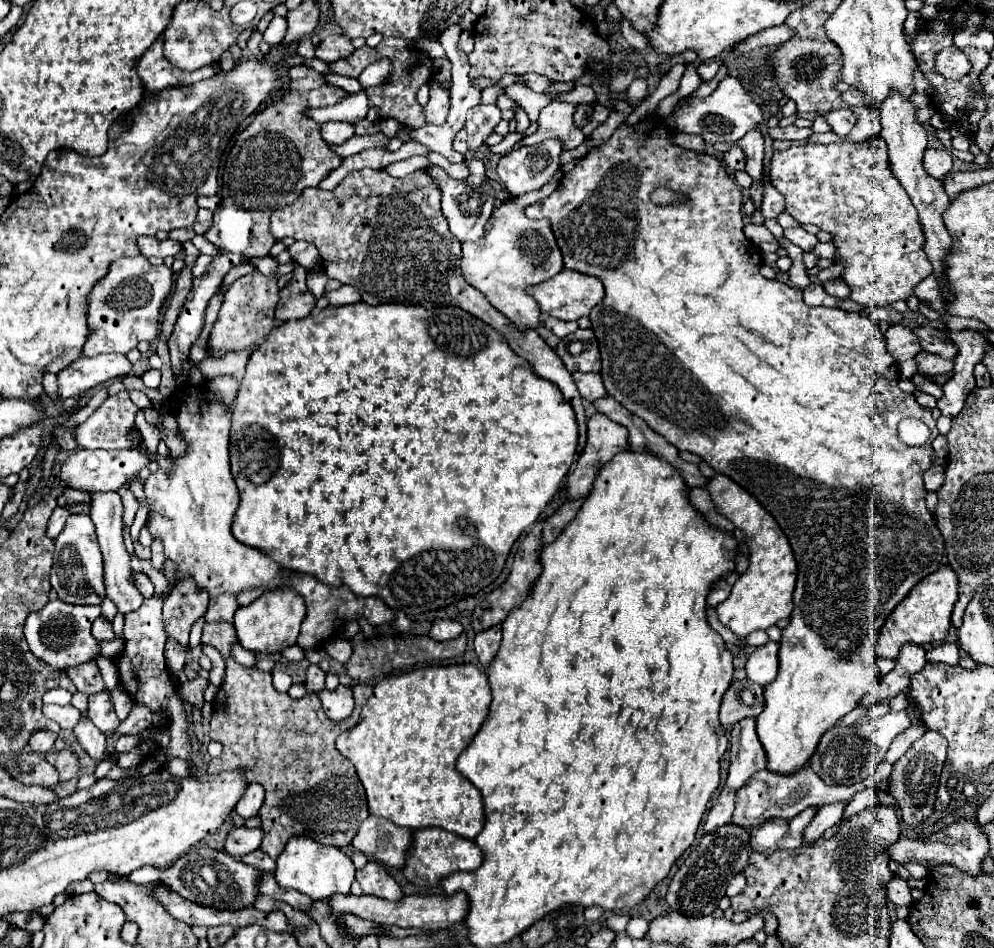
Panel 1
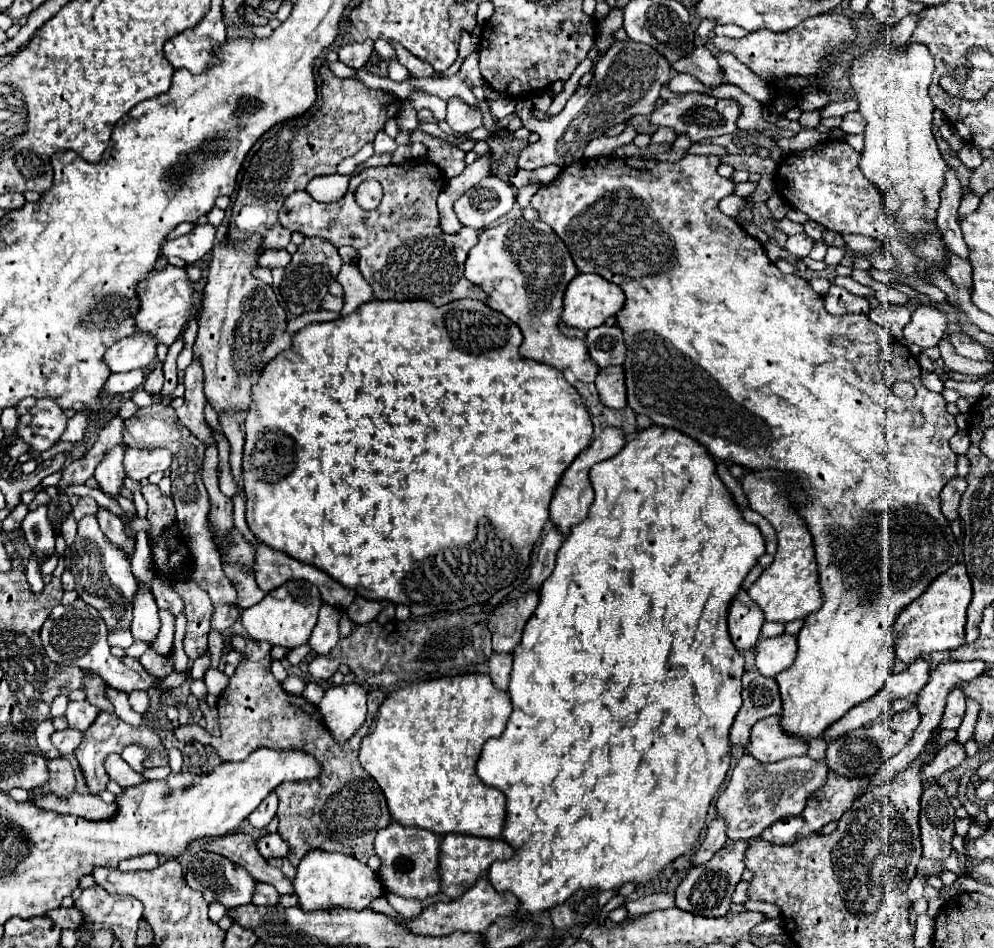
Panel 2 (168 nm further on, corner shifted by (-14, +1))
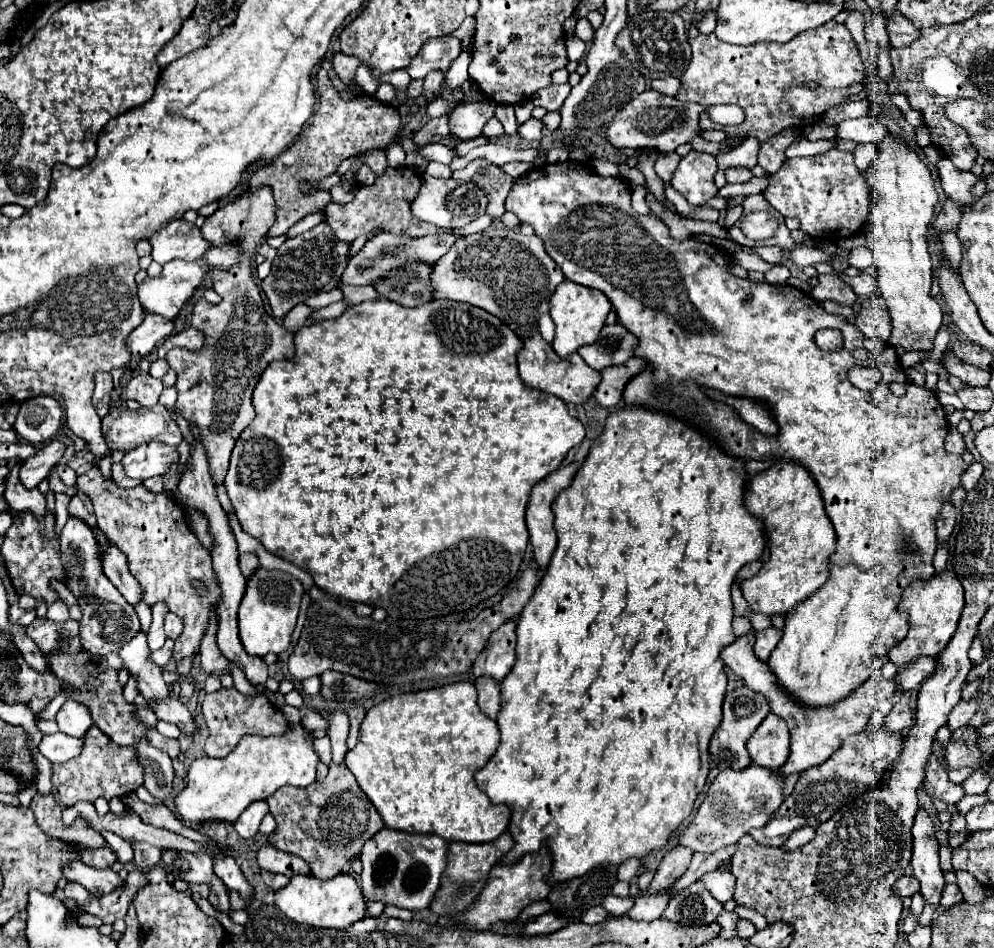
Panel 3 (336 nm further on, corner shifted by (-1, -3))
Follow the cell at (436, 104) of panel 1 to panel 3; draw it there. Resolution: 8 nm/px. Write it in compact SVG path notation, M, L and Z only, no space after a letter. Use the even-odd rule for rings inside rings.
M481 100L475 104L459 104L449 112L449 134L457 136L459 140L477 138L487 124L489 118L495 114L493 100Z

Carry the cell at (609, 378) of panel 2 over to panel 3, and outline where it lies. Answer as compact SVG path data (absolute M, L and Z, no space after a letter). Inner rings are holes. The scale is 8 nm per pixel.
M631 358L627 364L621 366L609 366L605 370L601 370L601 382L593 392L593 398L597 400L597 404L601 408L613 408L621 402L621 394L625 384L629 382L629 378L633 378L635 374L643 372L647 368L647 364L639 358Z

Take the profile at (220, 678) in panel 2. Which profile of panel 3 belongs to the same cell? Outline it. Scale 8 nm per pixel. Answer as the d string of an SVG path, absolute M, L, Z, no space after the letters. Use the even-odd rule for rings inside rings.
M95 466L77 478L77 488L89 496L101 532L105 532L105 536L127 556L129 570L143 588L143 601L150 607L155 602L165 602L167 608L183 620L183 632L175 640L173 658L195 658L209 628L209 612L211 608L217 608L221 600L221 588L213 570L211 554L195 540L193 532L189 532L183 508L163 492L149 492L143 484L125 490L117 488L113 480L103 478ZM193 578L209 578L209 596L193 594Z

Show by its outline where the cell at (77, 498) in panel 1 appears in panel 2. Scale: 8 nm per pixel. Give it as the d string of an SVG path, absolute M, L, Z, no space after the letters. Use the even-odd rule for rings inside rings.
M104 508L98 510L96 518L98 518L98 522L100 522L102 532L108 536L108 540L112 540L112 542L114 542L126 556L132 556L136 542L134 542L134 538L130 538L130 536L124 532L124 524L122 524L122 520L120 520L118 516L110 514L110 512L104 510Z

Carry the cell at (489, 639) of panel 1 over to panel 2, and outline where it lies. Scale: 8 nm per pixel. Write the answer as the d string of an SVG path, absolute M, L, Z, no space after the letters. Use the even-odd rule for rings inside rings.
M492 654L488 660L490 678L496 688L508 692L510 672L512 672L512 654Z

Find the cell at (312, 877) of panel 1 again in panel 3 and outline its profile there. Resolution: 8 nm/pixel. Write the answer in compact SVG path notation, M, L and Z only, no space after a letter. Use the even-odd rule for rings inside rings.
M295 874L285 888L275 892L275 904L287 918L315 928L347 928L365 918L365 900L351 874L337 874L331 880L319 880L311 874Z

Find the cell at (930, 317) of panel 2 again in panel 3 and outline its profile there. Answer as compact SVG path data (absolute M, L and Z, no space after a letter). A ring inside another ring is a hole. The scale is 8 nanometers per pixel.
M889 132L879 142L875 164L861 172L869 188L869 232L865 234L867 246L873 250L877 268L877 286L883 294L893 332L889 344L903 346L905 350L933 348L933 338L941 326L943 310L929 292L933 284L931 254L927 232L933 218L933 206L937 204L935 180L929 166L917 156L915 150L901 138Z

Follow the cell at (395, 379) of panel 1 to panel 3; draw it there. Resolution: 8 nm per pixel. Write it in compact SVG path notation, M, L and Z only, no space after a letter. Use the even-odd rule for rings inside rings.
M381 298L381 300L361 302L357 306L351 306L335 320L325 320L325 322L315 322L311 326L303 326L295 334L295 356L289 358L289 360L277 360L277 362L269 364L269 368L265 368L263 376L259 378L259 382L255 386L255 392L253 392L253 406L255 406L257 416L241 432L239 440L235 442L233 454L231 454L229 472L225 476L225 488L227 488L229 500L233 504L233 510L235 510L237 518L239 518L239 524L241 524L243 532L247 532L249 536L257 538L271 554L275 554L275 556L279 556L279 558L299 566L301 570L307 570L313 576L313 582L321 590L325 590L327 594L343 598L347 602L363 602L363 604L369 604L369 606L375 606L375 608L379 606L391 618L397 618L397 620L401 620L401 618L415 618L415 620L439 618L439 616L447 616L447 614L453 614L453 612L469 610L469 608L477 606L479 602L491 598L493 594L497 594L501 588L505 588L515 578L515 574L519 570L519 564L523 560L525 548L529 544L529 532L527 532L527 524L525 524L525 506L527 506L527 498L529 498L531 488L539 480L543 480L547 474L555 472L559 468L559 464L565 460L567 452L585 438L583 424L575 416L571 416L569 406L561 398L557 398L553 394L543 394L543 392L539 392L535 388L529 388L521 380L521 376L517 372L517 362L515 362L515 354L517 354L519 348L521 348L521 340L499 318L495 318L493 314L489 314L489 312L485 312L481 308L475 308L475 306L469 306L469 304L461 304L461 302L451 302L451 300L433 300L433 302L417 306L417 308L407 308L407 306L401 306L397 302L389 302L389 300Z

